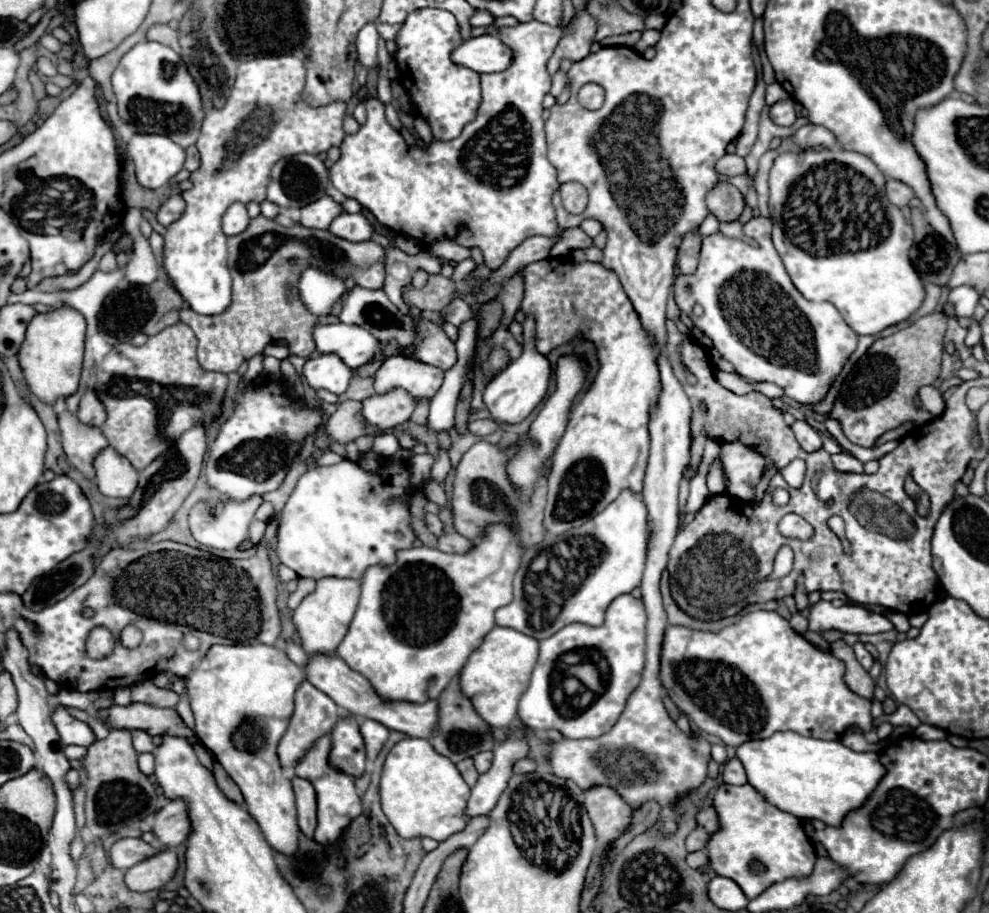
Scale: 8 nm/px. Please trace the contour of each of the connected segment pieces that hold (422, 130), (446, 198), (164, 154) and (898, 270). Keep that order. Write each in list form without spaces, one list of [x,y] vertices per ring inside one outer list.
[[[415,117],[415,129],[419,137],[424,141],[425,145],[430,145],[433,140],[430,126],[421,117]]]
[[[536,19],[520,23],[518,27],[502,27],[500,39],[516,53],[512,65],[502,73],[484,73],[478,117],[464,127],[460,137],[452,141],[434,141],[426,151],[420,147],[410,147],[404,137],[388,125],[384,105],[378,99],[368,99],[368,121],[358,133],[346,135],[340,145],[342,155],[330,167],[334,187],[372,211],[382,225],[394,229],[396,233],[414,237],[424,249],[440,239],[454,239],[464,247],[480,247],[490,271],[498,269],[508,259],[512,249],[516,249],[524,239],[532,235],[556,235],[558,223],[550,199],[558,189],[558,179],[556,169],[546,157],[542,99],[550,91],[552,81],[546,71],[546,63],[552,57],[562,33],[562,27],[550,27]]]
[[[134,135],[128,141],[138,183],[146,189],[164,187],[184,165],[186,153],[166,135]]]
[[[806,149],[806,151],[798,151],[798,153],[782,153],[774,161],[774,167],[770,171],[770,211],[772,211],[770,219],[774,221],[772,241],[774,241],[774,247],[776,247],[776,251],[780,253],[782,261],[786,265],[788,275],[792,277],[792,283],[798,287],[798,291],[806,299],[832,303],[842,313],[846,323],[858,335],[878,335],[886,327],[908,319],[912,313],[918,311],[918,307],[922,305],[922,301],[926,297],[924,283],[920,283],[920,275],[916,275],[916,269],[912,267],[912,261],[910,261],[910,247],[912,247],[912,239],[914,239],[912,225],[908,225],[902,211],[898,207],[894,207],[892,203],[888,203],[886,195],[878,191],[878,185],[884,185],[884,183],[886,183],[886,177],[878,171],[878,167],[868,157],[864,157],[860,153],[854,153],[854,151],[844,151],[844,149],[830,149],[830,151],[828,149],[824,149],[824,151]]]

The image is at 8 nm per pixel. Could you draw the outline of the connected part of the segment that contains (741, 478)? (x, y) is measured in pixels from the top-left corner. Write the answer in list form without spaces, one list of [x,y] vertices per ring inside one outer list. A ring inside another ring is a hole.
[[[724,443],[720,455],[728,477],[728,493],[740,501],[752,501],[766,467],[764,455],[754,447],[744,447],[744,443]]]

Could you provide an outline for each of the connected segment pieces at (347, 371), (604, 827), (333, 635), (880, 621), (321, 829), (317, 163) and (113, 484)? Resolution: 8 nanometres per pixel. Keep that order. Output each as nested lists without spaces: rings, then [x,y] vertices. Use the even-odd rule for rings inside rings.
[[[320,355],[306,361],[304,375],[314,389],[328,389],[342,395],[348,389],[354,371],[338,355]]]
[[[592,787],[586,791],[584,807],[602,843],[614,841],[630,825],[632,819],[632,809],[610,787]]]
[[[324,577],[316,583],[316,591],[304,597],[304,601],[294,611],[294,625],[300,635],[300,645],[308,655],[316,655],[316,651],[328,651],[334,655],[336,647],[348,633],[348,623],[356,611],[356,603],[360,597],[360,581],[358,579],[338,579]]]
[[[818,601],[810,615],[810,629],[812,631],[826,631],[826,629],[838,629],[846,633],[884,633],[894,631],[894,623],[880,613],[872,613],[870,609],[862,605],[840,605],[834,607],[828,601]]]
[[[320,737],[314,743],[314,747],[308,751],[308,755],[296,765],[296,775],[308,779],[314,785],[314,789],[316,789],[316,797],[318,797],[318,825],[316,825],[316,831],[314,831],[314,839],[318,843],[336,841],[340,831],[352,821],[352,817],[358,817],[362,813],[362,803],[360,803],[358,793],[356,793],[352,775],[344,775],[342,771],[336,771],[328,763],[330,747],[332,747],[330,737]]]
[[[316,155],[280,159],[272,169],[268,201],[278,207],[306,207],[326,195],[328,169]]]
[[[106,447],[94,461],[96,467],[96,483],[100,493],[106,497],[122,497],[128,499],[132,491],[136,491],[138,471],[118,455],[112,447]]]

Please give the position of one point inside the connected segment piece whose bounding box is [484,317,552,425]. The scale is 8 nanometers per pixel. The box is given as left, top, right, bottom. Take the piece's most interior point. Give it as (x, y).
(512, 395)

